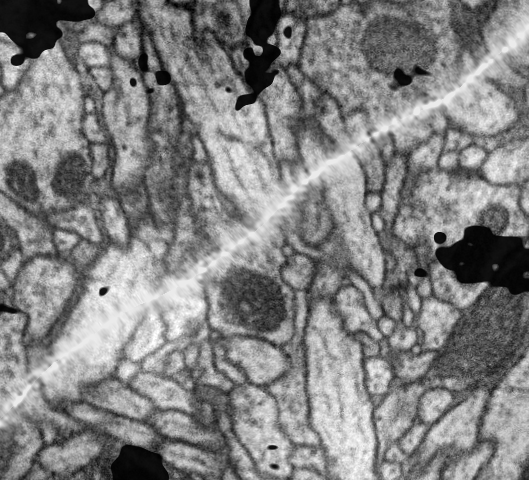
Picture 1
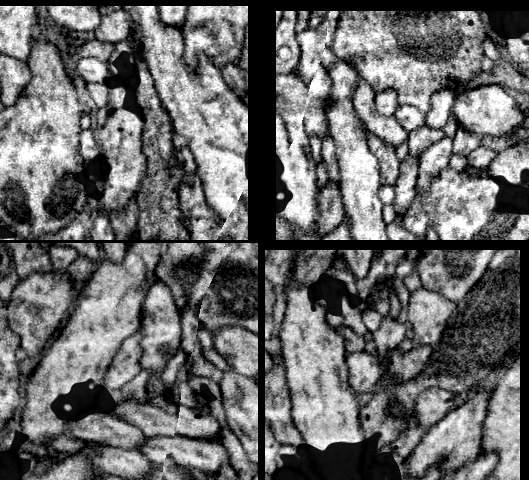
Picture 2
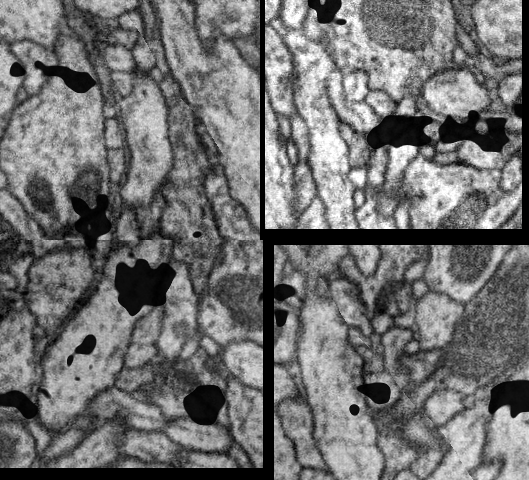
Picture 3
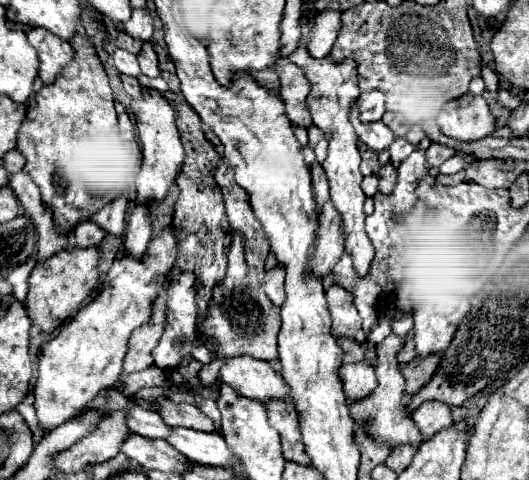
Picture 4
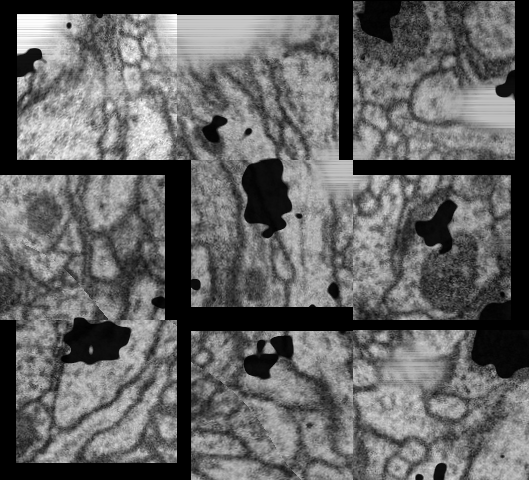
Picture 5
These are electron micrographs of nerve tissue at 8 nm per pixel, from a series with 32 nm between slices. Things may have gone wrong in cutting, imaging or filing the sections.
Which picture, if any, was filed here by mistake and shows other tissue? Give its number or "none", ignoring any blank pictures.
none

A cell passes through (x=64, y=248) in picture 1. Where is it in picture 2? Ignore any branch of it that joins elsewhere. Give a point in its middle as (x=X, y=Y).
(x=61, y=257)

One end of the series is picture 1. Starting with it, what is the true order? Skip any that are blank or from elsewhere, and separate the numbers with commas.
1, 2, 3, 4, 5

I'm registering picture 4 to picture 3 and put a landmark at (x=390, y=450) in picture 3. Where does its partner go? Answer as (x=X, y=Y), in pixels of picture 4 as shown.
(x=367, y=443)

